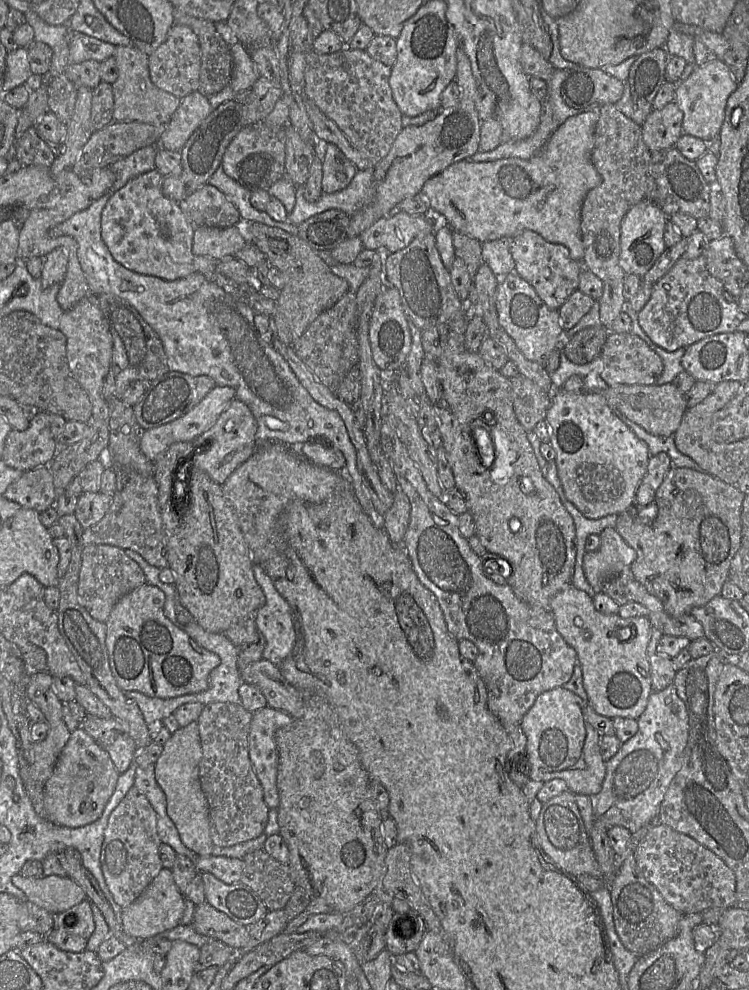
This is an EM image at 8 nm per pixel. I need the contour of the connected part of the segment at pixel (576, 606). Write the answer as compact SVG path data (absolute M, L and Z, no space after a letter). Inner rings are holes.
M572 585L566 586L551 598L549 610L553 614L557 631L577 653L577 662L583 671L583 686L593 709L609 718L639 718L652 692L647 646L653 626L649 618L645 616L622 618L619 614L603 614L595 609L591 596ZM624 627L630 627L632 634L631 638L625 641L618 637L619 629Z

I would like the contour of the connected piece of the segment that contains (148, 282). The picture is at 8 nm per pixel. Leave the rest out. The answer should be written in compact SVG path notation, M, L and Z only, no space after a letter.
M109 193L94 201L88 208L75 213L66 221L50 228L50 237L71 236L77 243L77 259L87 280L90 294L112 294L127 301L151 326L162 341L170 371L192 376L210 376L218 386L231 386L237 399L243 401L252 411L257 422L257 443L279 442L291 448L317 441L332 446L345 458L345 466L338 471L352 484L355 496L363 510L371 519L376 519L368 492L362 483L357 467L357 455L350 440L343 419L337 411L318 404L301 385L289 364L273 347L274 331L260 333L254 323L256 312L247 301L245 291L226 292L204 275L196 273L179 280L167 281L154 276L139 274L125 268L111 255L101 237L101 214L109 198Z

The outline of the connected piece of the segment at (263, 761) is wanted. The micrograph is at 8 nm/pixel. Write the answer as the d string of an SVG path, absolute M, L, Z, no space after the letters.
M269 706L253 712L248 739L249 758L263 788L264 801L270 809L277 809L279 805L275 733L293 720L289 714Z

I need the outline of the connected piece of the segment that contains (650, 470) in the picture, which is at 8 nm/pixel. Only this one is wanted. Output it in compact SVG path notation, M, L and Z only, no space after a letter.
M661 452L651 455L647 466L647 473L636 492L635 504L639 506L649 504L655 498L656 491L671 468L671 458L666 453Z

